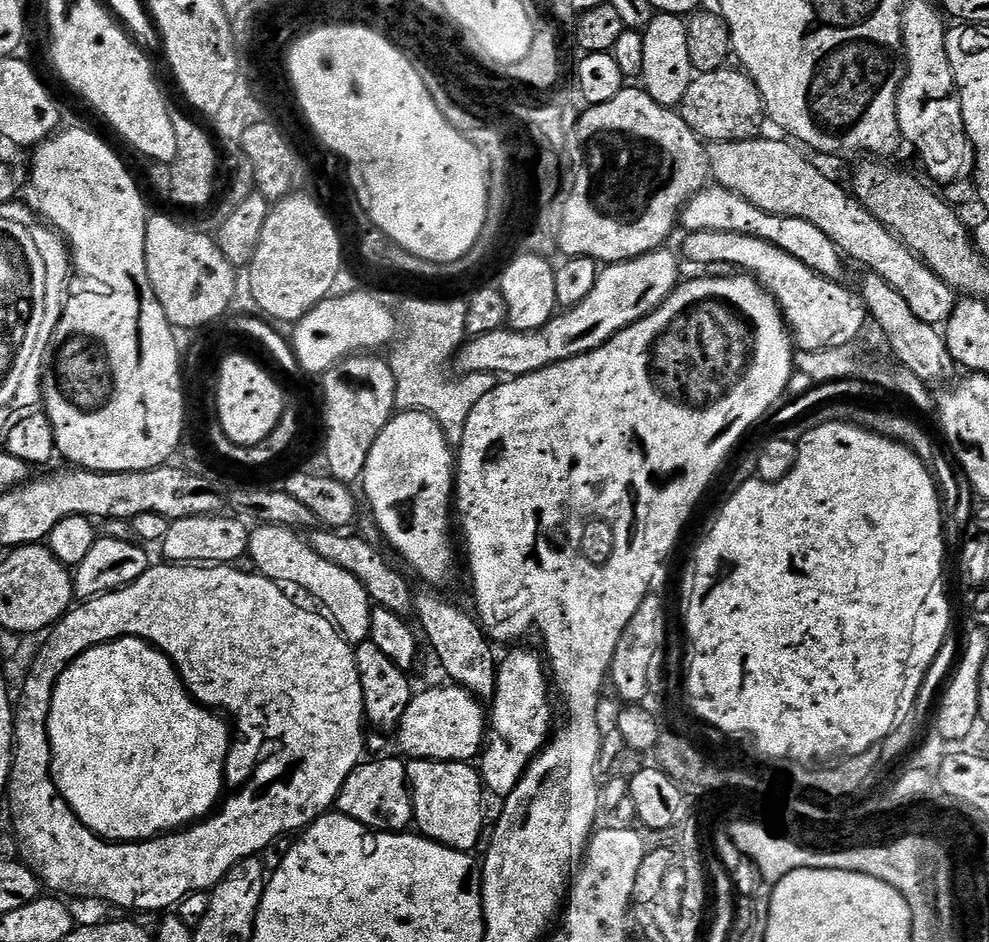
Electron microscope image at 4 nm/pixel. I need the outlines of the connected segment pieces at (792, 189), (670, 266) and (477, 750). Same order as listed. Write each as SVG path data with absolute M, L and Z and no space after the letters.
M762 137L709 143L706 151L713 181L766 213L804 217L813 222L845 257L850 256L862 264L861 267L886 278L918 318L927 324L946 324L956 305L957 293L922 263L919 256L913 255L895 233L866 211L846 188L844 190L812 164L801 149L796 150L789 141Z
M659 248L636 259L603 267L597 273L594 288L582 302L557 313L544 328L536 332L503 328L471 337L456 353L455 369L457 367L461 375L494 373L511 378L593 352L623 329L652 313L679 284L679 257L666 249Z
M459 684L445 685L445 688L428 688L413 695L398 729L405 757L472 762L481 755L490 732L490 716L485 705Z

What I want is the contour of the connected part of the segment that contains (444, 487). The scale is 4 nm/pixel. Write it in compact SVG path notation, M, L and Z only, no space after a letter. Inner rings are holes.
M396 412L388 425L378 434L377 441L374 442L373 449L370 450L366 466L362 477L362 485L364 484L364 496L368 499L368 504L372 507L372 514L376 518L376 524L380 527L382 535L388 539L387 547L397 552L418 575L424 579L423 583L428 586L440 586L436 584L444 584L452 576L452 567L456 564L456 552L458 556L458 548L452 545L452 528L454 532L454 524L448 521L448 515L451 517L454 512L454 493L456 491L456 457L454 455L453 445L449 444L446 434L442 434L442 426L438 426L438 422L430 414L425 412Z

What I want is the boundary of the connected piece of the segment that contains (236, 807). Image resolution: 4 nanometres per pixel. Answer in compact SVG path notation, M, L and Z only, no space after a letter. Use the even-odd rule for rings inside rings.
M159 562L160 564L153 563L146 570L146 574L142 574L142 578L135 580L133 584L126 585L125 588L119 588L116 592L107 592L104 596L96 596L92 600L86 600L77 603L75 606L68 609L68 613L64 615L57 624L53 624L50 631L47 633L46 639L48 641L43 645L42 643L37 647L36 657L34 662L30 666L30 670L26 673L24 677L24 685L20 688L20 696L14 702L14 715L12 718L12 769L8 775L8 791L6 793L6 799L8 799L8 816L12 819L12 827L10 827L10 832L15 836L17 840L17 846L20 848L19 859L23 863L27 864L28 869L33 872L40 879L41 885L49 893L59 894L61 897L69 898L68 896L81 896L84 900L105 900L106 903L110 904L113 909L122 908L125 910L131 910L131 908L137 908L140 912L160 912L163 913L165 910L163 908L168 908L171 906L179 905L180 901L184 897L189 896L191 892L202 892L205 890L211 890L216 887L221 878L233 868L238 862L243 860L251 860L257 854L263 853L266 846L270 846L270 842L274 842L274 838L283 836L285 834L296 834L301 830L308 827L309 824L314 823L319 816L325 815L335 805L338 794L342 790L342 786L346 782L346 778L350 778L350 774L354 769L361 764L365 759L364 756L364 728L366 729L366 717L364 715L364 699L362 698L362 682L358 678L358 666L356 665L356 654L353 645L349 644L347 640L341 636L340 632L336 628L335 624L332 623L331 619L327 615L321 614L319 616L316 612L307 612L304 608L299 608L290 597L287 596L285 589L281 585L277 584L274 580L267 580L264 576L259 574L240 574L238 571L231 568L231 566L189 566L186 564L173 564L171 562ZM123 636L136 636L139 640L147 640L148 643L152 644L156 648L160 649L161 652L165 652L169 658L172 660L172 664L178 670L178 674L182 678L182 682L186 687L188 687L188 693L190 698L194 698L198 702L202 702L204 705L200 707L202 712L206 711L208 716L216 718L224 728L226 728L226 752L224 752L224 760L222 760L222 772L220 772L220 788L218 788L218 794L214 798L214 802L210 804L210 808L196 816L196 822L182 822L183 833L181 836L174 836L172 840L156 840L156 844L140 844L140 848L131 848L127 842L120 843L118 846L110 846L110 842L106 842L102 838L98 838L91 830L85 826L82 821L74 814L74 810L66 802L66 798L62 798L60 793L56 790L56 784L52 780L52 747L50 746L50 730L48 729L48 723L50 722L50 706L54 702L54 686L58 682L58 678L67 668L69 668L79 656L82 655L86 650L91 648L97 648L100 644L107 644L109 640L120 640Z

